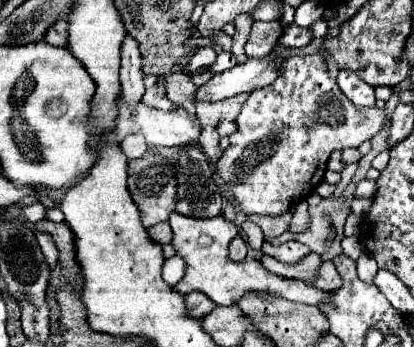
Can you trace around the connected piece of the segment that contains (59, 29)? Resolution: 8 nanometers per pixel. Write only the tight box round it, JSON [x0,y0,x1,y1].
[44,21,68,47]

